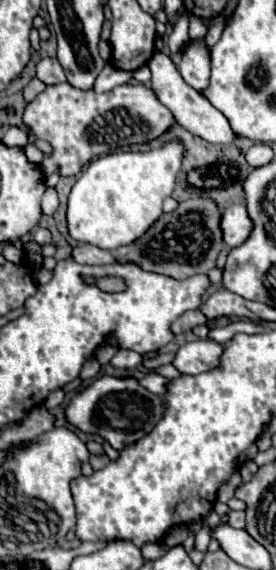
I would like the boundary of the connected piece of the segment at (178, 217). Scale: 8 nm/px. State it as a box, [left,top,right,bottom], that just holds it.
[72,197,224,279]

